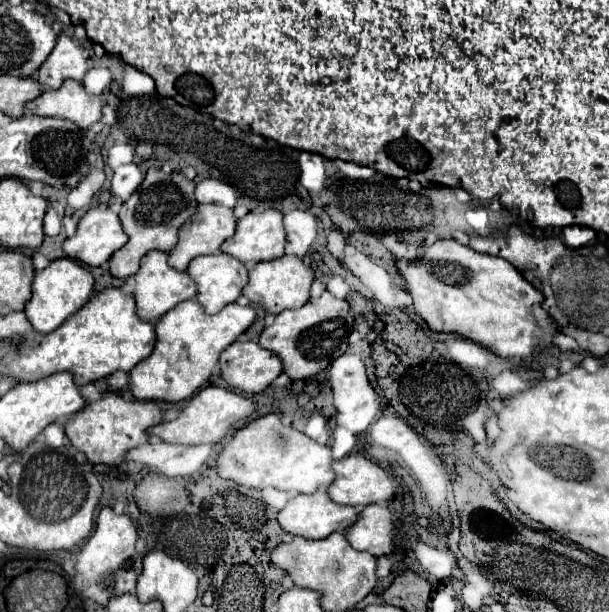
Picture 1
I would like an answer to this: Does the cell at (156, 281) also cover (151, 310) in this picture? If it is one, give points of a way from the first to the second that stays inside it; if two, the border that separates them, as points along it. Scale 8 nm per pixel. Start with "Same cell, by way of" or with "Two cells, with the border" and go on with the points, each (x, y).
Same cell, by way of (149, 296)

